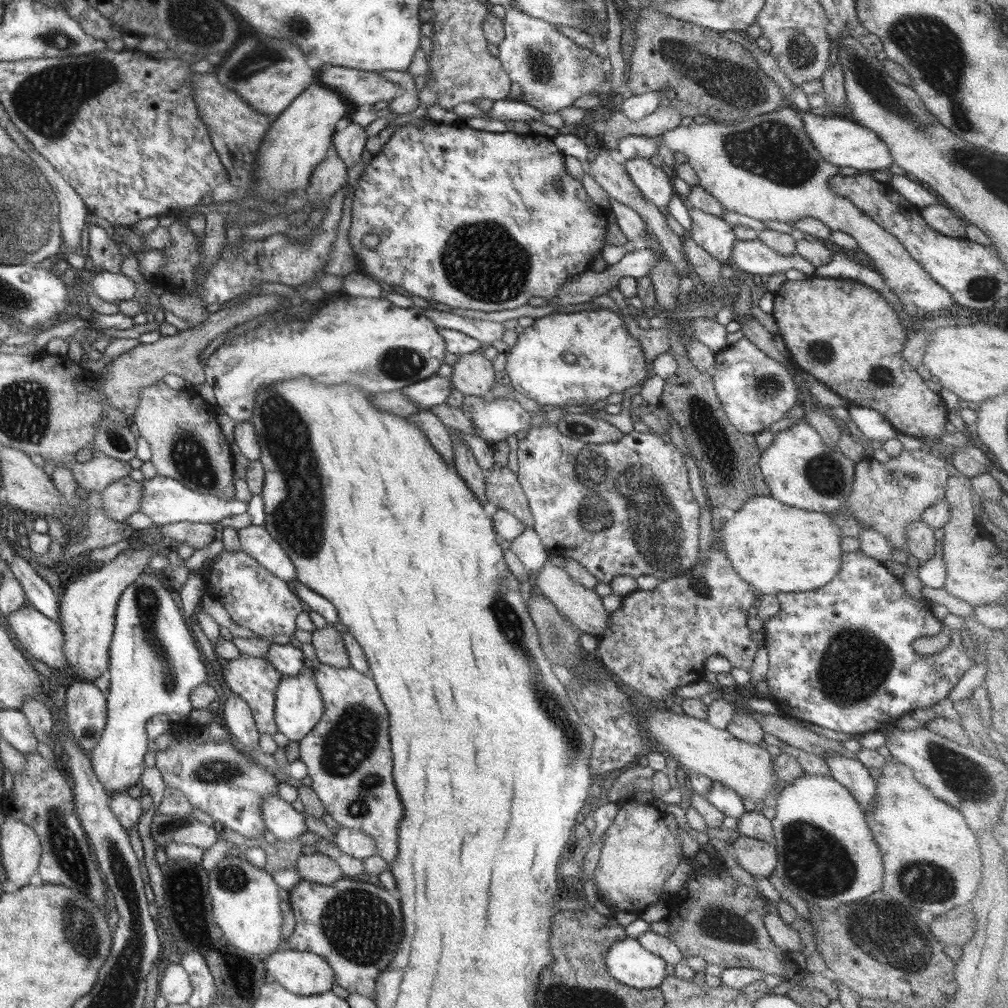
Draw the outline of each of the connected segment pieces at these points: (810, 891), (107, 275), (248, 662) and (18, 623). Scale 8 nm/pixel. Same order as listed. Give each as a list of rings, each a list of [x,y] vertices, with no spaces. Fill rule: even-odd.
[[[805,773],[802,778],[795,779],[784,787],[769,814],[774,832],[773,846],[778,855],[778,864],[773,874],[780,877],[785,888],[806,900],[808,905],[816,904],[828,912],[874,894],[883,881],[882,851],[874,843],[865,814],[854,796],[831,777]]]
[[[96,272],[91,281],[94,294],[106,302],[117,304],[122,300],[135,299],[137,284],[121,272]]]
[[[242,653],[236,659],[224,659],[217,656],[218,664],[221,666],[222,680],[226,682],[231,692],[235,692],[239,698],[247,702],[247,706],[251,708],[255,725],[260,734],[274,735],[277,730],[275,723],[275,692],[278,683],[281,681],[281,674],[274,668],[274,665],[268,663],[262,657],[250,656],[250,654]]]
[[[32,606],[19,608],[5,621],[27,654],[47,664],[52,671],[68,665],[64,653],[64,632],[58,621]]]

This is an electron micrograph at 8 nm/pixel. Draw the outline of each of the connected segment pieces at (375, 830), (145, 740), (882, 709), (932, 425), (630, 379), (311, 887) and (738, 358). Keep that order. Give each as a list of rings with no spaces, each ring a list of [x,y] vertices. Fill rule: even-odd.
[[[316,663],[313,681],[323,702],[322,718],[315,727],[299,741],[298,760],[308,767],[308,778],[312,780],[312,791],[322,801],[326,813],[332,816],[340,827],[355,829],[376,841],[377,855],[389,864],[398,854],[398,826],[404,818],[404,807],[394,785],[393,756],[390,752],[389,712],[381,699],[372,677],[358,672],[355,668],[334,668]]]
[[[154,574],[140,575],[120,596],[115,610],[116,627],[109,647],[110,689],[109,694],[109,724],[105,727],[99,743],[89,755],[91,766],[96,777],[106,791],[111,794],[124,794],[129,787],[136,786],[145,772],[144,754],[148,752],[150,744],[148,722],[153,716],[166,714],[181,722],[186,719],[193,709],[190,702],[190,692],[195,686],[207,683],[206,666],[202,662],[202,655],[198,644],[194,642],[188,626],[184,624],[182,612],[178,604],[172,600],[172,594],[164,588]]]
[[[860,549],[854,552],[847,552],[841,556],[841,565],[838,574],[829,584],[822,588],[808,592],[785,592],[776,594],[779,602],[779,611],[776,616],[765,620],[762,634],[765,636],[765,647],[768,650],[769,669],[766,675],[766,682],[772,692],[772,702],[778,706],[780,713],[786,714],[794,719],[802,719],[812,724],[820,725],[830,730],[842,731],[848,734],[862,734],[865,732],[883,731],[901,718],[902,715],[911,713],[917,708],[933,706],[939,700],[948,698],[950,691],[964,676],[964,673],[974,665],[973,654],[975,647],[970,642],[964,630],[952,630],[952,642],[945,646],[940,652],[931,655],[923,655],[913,649],[913,640],[923,636],[934,636],[940,634],[943,622],[936,619],[930,612],[926,601],[920,603],[913,599],[905,590],[902,580],[898,580],[888,572],[885,563],[876,560],[874,557],[864,554]]]
[[[810,276],[803,281],[788,279],[773,295],[774,310],[770,316],[776,320],[777,334],[788,349],[788,357],[804,373],[815,377],[850,404],[878,411],[904,435],[922,440],[940,439],[946,434],[947,407],[940,393],[930,389],[926,380],[902,357],[902,348],[908,340],[907,330],[887,293],[880,293],[854,279]]]
[[[603,307],[573,314],[543,311],[542,315],[535,318],[532,326],[524,328],[524,332],[518,335],[516,344],[510,348],[505,371],[513,388],[542,406],[552,404],[567,409],[569,406],[594,406],[595,402],[608,398],[610,394],[624,392],[626,388],[642,383],[647,377],[644,352],[640,341],[628,334],[626,328],[630,328],[630,324],[624,322],[616,312]]]
[[[342,877],[332,886],[301,879],[284,896],[292,905],[297,925],[292,934],[284,939],[283,948],[321,956],[334,971],[336,984],[340,984],[349,993],[357,992],[375,1000],[376,977],[380,971],[387,970],[399,940],[403,938],[404,917],[400,900],[385,888],[349,877]]]
[[[742,337],[733,346],[728,346],[716,353],[711,377],[722,408],[728,416],[728,421],[738,432],[755,436],[768,430],[773,423],[787,417],[786,412],[796,404],[798,389],[796,389],[796,382],[794,382],[794,372],[790,367],[769,358],[752,343],[746,337]]]

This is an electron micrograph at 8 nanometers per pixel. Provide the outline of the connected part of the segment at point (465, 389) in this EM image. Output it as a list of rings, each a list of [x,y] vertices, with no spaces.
[[[481,353],[462,354],[452,366],[451,383],[464,395],[490,396],[496,373],[493,361]]]

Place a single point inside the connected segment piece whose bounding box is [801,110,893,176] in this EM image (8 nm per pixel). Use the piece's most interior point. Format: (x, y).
(841, 142)

